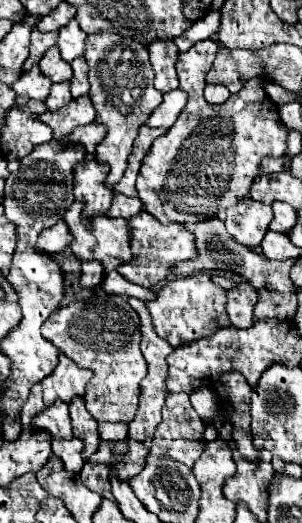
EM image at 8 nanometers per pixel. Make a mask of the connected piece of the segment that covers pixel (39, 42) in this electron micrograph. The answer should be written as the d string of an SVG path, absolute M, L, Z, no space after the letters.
M34 28L32 32L32 44L30 44L30 58L26 60L26 64L22 66L22 70L30 70L32 64L38 64L44 56L44 52L54 46L58 40L58 32L50 32L50 34L42 34Z

